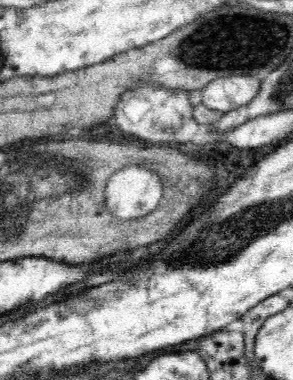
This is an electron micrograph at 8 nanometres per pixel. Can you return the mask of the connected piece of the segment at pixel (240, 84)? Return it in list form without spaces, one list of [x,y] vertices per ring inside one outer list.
[[[221,76],[207,83],[201,91],[202,103],[211,110],[229,112],[251,102],[260,92],[259,76]]]

